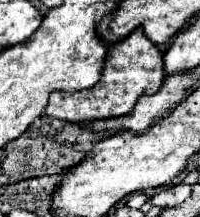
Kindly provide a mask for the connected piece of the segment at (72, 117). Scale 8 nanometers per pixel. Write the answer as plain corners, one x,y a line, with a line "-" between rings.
143,28
133,30
125,40
113,44
111,48
117,48
115,52
109,52
105,58
105,66
101,72
101,80
95,84
95,88
81,90
75,94
65,92
53,92
49,96
47,104
47,116
65,120
65,122
89,122
89,120
103,120
113,116
129,114
143,94
155,94
165,78
163,70
163,54
161,50
143,34

